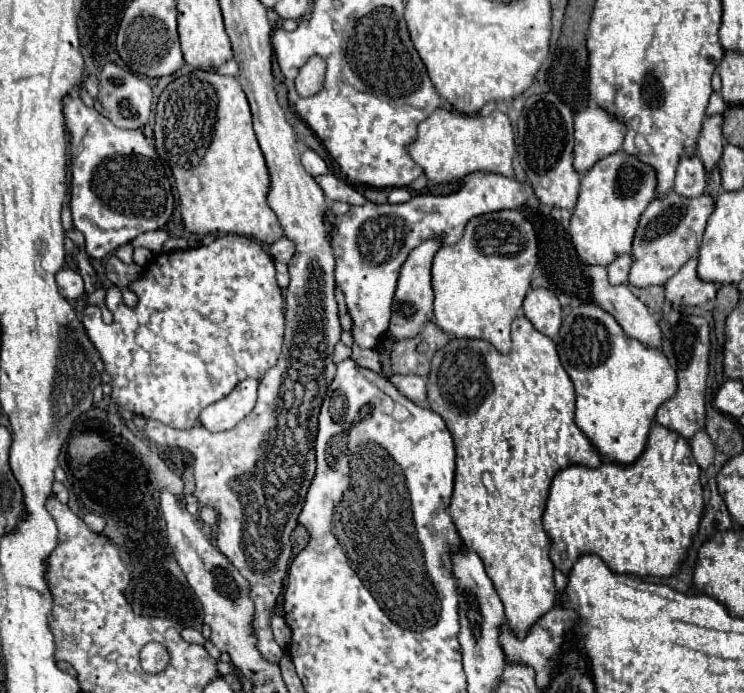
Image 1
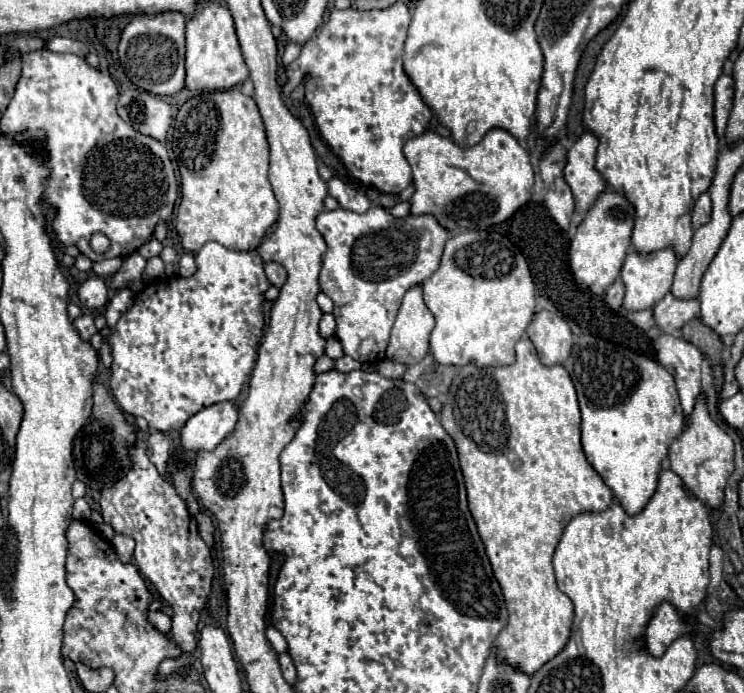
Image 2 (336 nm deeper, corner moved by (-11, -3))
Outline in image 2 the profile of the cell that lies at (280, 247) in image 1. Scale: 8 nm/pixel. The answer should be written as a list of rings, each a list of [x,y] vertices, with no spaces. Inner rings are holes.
[[[267,263],[265,265],[265,275],[267,275],[269,283],[275,285],[275,287],[281,287],[287,281],[287,271],[279,263]]]

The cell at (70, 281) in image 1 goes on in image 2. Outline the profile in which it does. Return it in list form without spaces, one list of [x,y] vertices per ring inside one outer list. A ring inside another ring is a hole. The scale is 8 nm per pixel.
[[[91,277],[79,287],[79,301],[85,309],[105,309],[107,305],[107,287],[103,279]]]

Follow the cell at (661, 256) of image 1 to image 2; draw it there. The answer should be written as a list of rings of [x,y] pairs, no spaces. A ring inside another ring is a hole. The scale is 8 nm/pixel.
[[[661,249],[655,253],[647,253],[647,255],[631,251],[625,257],[625,263],[621,267],[621,281],[625,285],[623,309],[641,311],[641,309],[649,309],[655,303],[659,303],[659,299],[663,299],[663,295],[667,295],[671,291],[675,267],[677,267],[677,257],[671,249]]]

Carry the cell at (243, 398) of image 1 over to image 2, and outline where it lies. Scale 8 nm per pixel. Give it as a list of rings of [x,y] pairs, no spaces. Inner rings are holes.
[[[231,401],[215,403],[195,413],[181,429],[181,445],[187,451],[213,451],[235,427],[237,405]]]

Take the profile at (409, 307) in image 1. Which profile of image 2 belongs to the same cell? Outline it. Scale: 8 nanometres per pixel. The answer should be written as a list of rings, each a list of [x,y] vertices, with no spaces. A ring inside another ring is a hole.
[[[413,287],[403,297],[397,313],[391,341],[387,345],[387,359],[403,365],[419,363],[429,351],[429,333],[435,327],[435,319],[423,303],[421,287]]]

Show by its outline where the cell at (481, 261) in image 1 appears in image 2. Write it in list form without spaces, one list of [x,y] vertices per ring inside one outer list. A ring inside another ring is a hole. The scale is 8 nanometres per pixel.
[[[461,231],[445,243],[439,269],[423,283],[423,299],[435,317],[431,331],[431,355],[441,365],[463,367],[473,363],[477,367],[501,367],[515,361],[515,343],[525,333],[535,313],[535,283],[521,251],[501,233],[489,231]]]

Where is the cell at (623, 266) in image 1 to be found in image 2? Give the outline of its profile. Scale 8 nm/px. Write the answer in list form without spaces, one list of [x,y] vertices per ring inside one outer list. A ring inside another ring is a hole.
[[[619,279],[607,289],[603,301],[607,303],[607,307],[609,307],[611,311],[617,311],[617,309],[621,307],[621,303],[623,303],[623,293],[625,293],[625,287],[623,287],[623,283],[621,283]]]

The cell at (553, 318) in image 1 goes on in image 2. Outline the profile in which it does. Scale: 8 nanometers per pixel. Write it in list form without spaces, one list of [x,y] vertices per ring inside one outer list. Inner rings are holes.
[[[541,311],[533,317],[531,325],[527,327],[527,335],[533,341],[539,361],[543,365],[561,365],[573,347],[573,335],[567,323],[549,311]]]

